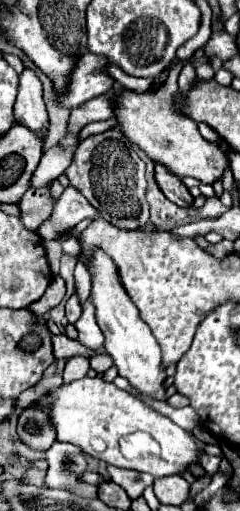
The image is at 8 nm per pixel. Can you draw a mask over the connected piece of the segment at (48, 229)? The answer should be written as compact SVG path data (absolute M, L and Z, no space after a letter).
M67 186L59 196L51 218L45 222L45 226L39 228L41 238L55 240L59 234L63 234L63 230L75 228L85 218L99 218L99 210L95 210L75 186Z

